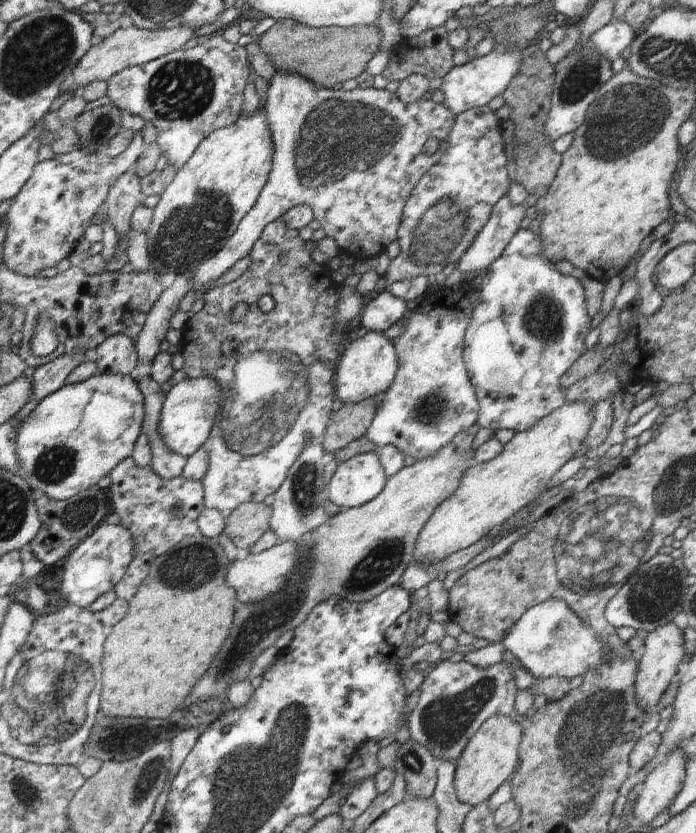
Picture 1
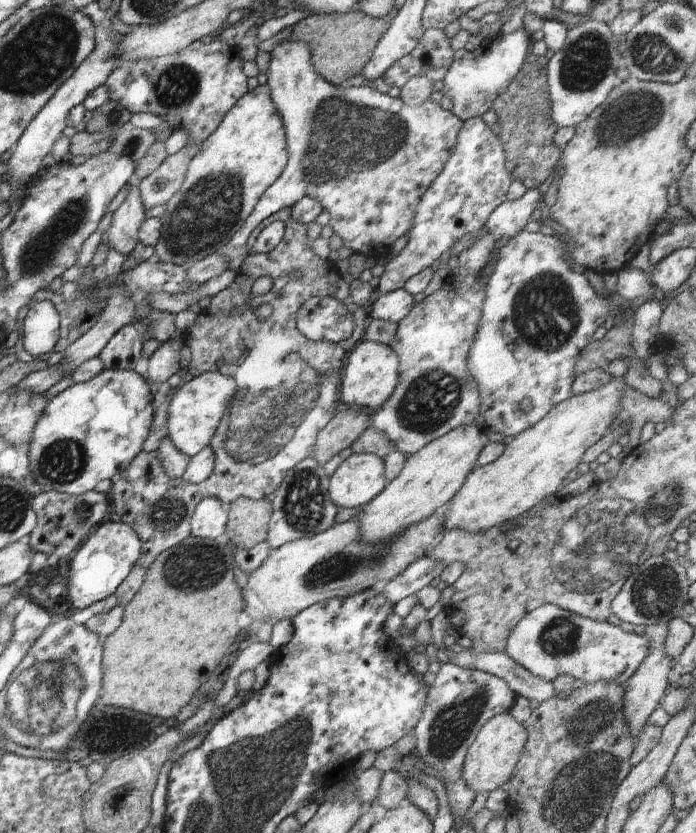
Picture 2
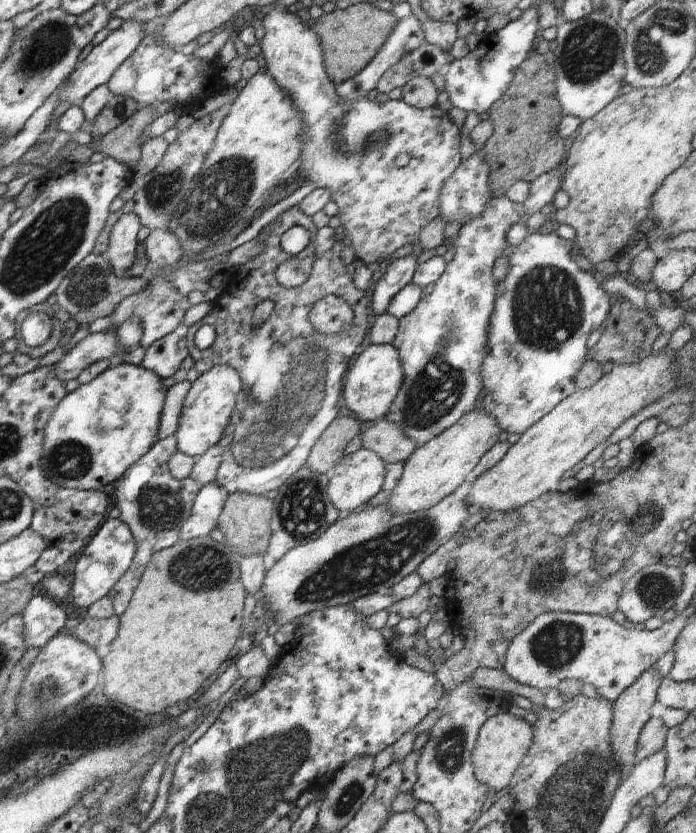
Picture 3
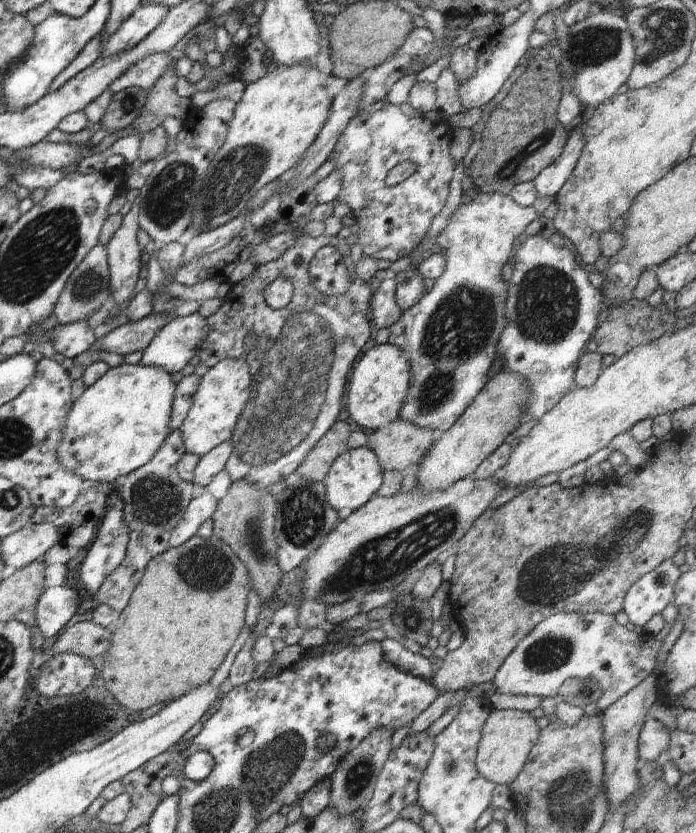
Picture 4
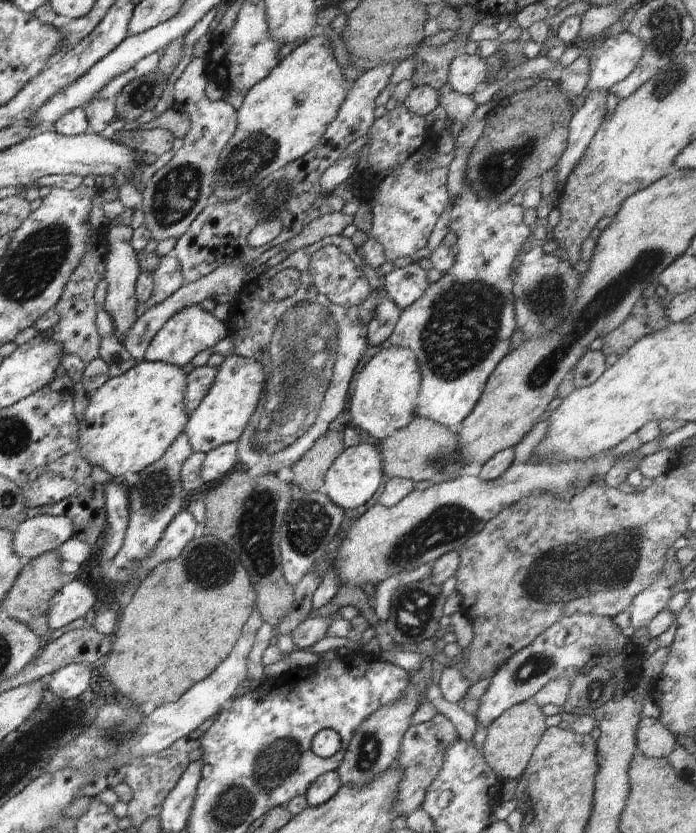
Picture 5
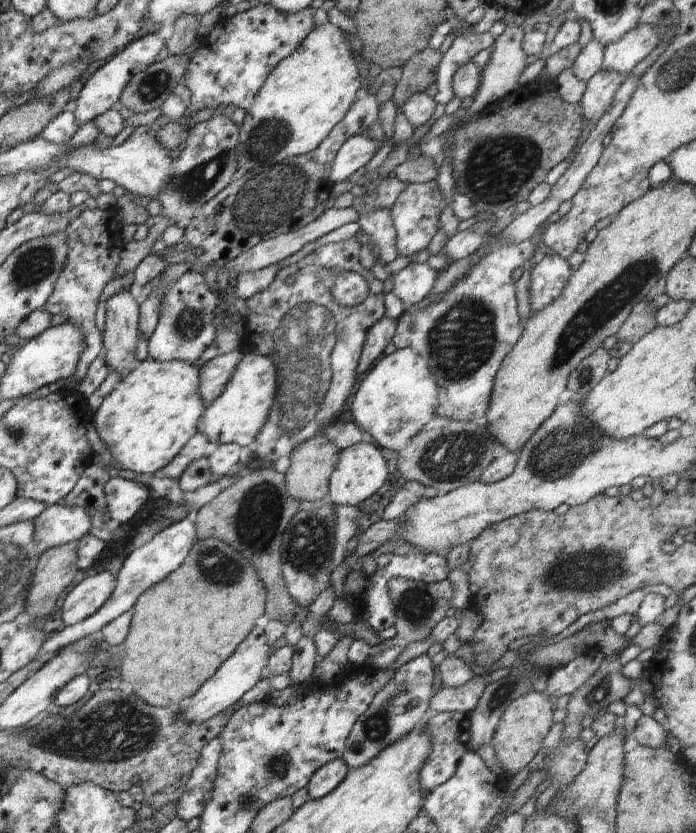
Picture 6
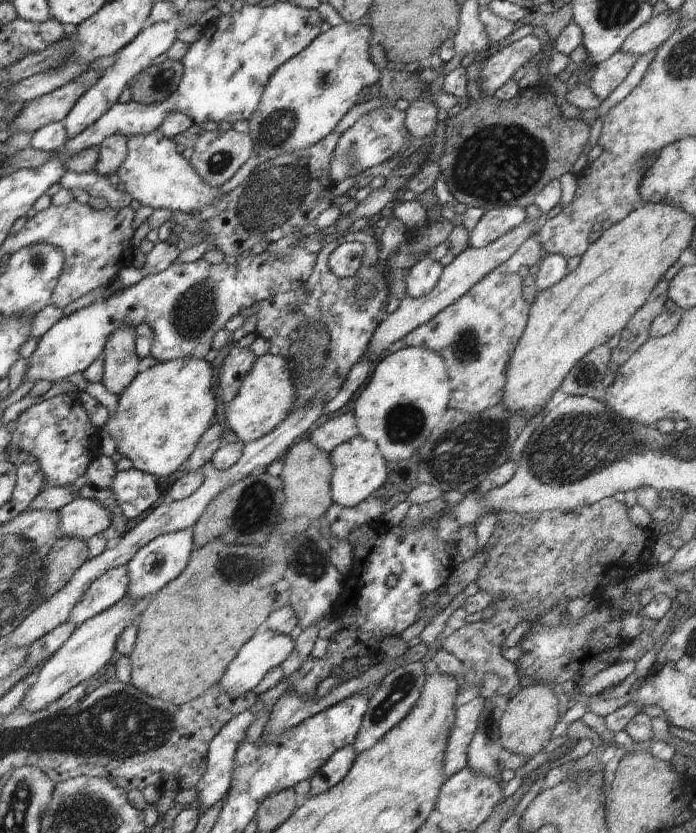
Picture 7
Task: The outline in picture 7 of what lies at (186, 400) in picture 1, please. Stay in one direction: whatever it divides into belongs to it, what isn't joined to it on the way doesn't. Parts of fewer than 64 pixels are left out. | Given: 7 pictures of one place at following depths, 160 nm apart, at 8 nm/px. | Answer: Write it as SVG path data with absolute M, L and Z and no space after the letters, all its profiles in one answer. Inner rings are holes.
M269 352L258 357L252 370L244 377L236 398L229 402L226 416L220 419L229 432L229 439L253 441L272 432L292 411L297 400L296 393L292 368L287 358Z

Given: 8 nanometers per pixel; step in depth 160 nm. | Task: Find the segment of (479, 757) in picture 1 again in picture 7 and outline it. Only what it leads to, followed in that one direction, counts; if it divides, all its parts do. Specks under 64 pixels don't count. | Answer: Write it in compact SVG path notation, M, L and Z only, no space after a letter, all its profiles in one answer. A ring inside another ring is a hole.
M545 683L519 686L510 697L499 720L500 744L503 746L505 754L516 753L524 755L527 760L530 760L538 752L543 752L544 747L551 740L552 731L559 720L558 697L550 686Z

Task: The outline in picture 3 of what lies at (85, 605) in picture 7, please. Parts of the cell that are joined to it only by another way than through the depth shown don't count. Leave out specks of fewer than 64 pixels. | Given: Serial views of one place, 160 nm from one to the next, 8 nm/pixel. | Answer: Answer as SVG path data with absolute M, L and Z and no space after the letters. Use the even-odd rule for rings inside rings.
M33 596L21 613L24 622L25 650L40 648L69 626L65 605L50 600L48 596Z

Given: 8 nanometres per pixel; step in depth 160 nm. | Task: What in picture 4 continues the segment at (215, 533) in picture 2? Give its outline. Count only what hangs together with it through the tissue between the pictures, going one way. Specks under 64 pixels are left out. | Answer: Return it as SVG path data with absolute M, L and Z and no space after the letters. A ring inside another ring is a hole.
M206 488L204 493L191 500L185 511L184 517L171 531L169 547L174 549L185 544L196 536L200 526L207 520L211 520L217 508L218 500L210 494Z

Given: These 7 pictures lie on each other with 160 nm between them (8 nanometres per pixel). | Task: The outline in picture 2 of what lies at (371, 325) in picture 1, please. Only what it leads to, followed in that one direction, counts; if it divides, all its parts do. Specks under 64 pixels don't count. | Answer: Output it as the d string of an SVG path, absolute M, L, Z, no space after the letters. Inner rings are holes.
M398 289L389 294L382 294L372 305L368 315L374 320L384 320L398 324L410 314L419 298L414 298L406 290Z

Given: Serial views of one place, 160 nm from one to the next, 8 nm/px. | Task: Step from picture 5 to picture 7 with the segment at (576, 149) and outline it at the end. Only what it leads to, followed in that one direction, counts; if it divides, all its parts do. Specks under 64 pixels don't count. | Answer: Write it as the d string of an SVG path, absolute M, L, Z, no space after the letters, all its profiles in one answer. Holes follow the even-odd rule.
M616 51L610 58L604 62L595 64L593 77L589 84L591 91L596 95L599 101L604 101L605 98L618 88L628 74L632 70L632 66L636 64L637 56L633 54Z

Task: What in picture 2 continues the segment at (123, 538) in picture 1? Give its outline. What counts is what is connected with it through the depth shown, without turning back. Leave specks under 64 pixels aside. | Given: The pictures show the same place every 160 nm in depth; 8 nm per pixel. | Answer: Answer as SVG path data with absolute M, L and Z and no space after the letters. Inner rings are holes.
M109 520L100 524L70 557L71 577L68 580L68 593L73 608L77 611L84 610L114 595L140 559L141 548L140 538L128 524Z

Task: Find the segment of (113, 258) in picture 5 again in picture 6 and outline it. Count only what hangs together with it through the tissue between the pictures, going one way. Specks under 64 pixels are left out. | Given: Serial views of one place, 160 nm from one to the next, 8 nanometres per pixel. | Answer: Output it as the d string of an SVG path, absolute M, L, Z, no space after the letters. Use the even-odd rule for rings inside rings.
M129 289L121 290L107 300L102 330L105 363L122 378L132 369L140 340L139 306L129 292Z

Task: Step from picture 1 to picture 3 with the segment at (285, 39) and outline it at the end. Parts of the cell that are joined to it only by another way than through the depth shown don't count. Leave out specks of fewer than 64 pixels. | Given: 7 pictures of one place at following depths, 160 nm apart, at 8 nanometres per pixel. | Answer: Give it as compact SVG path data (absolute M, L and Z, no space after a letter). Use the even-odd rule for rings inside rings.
M369 3L356 4L345 10L336 9L320 16L311 30L321 44L323 64L329 80L336 85L352 79L364 70L398 22L392 12L379 10Z

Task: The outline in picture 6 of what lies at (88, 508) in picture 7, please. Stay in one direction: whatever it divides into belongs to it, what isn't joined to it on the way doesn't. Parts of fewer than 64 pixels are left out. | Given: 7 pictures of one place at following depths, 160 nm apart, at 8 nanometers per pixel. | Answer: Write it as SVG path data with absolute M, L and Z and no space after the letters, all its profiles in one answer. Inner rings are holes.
M56 503L46 507L36 518L35 541L41 550L51 549L72 541L79 541L89 534L91 520L79 506Z

